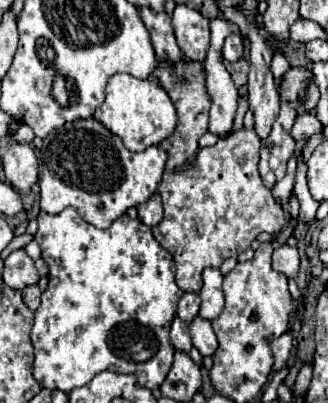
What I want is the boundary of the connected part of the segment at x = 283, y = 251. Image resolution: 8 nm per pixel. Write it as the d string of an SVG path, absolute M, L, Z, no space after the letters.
M280 246L274 250L272 254L272 268L280 274L284 274L286 278L296 278L298 276L298 268L300 268L300 254L296 248L290 246Z

